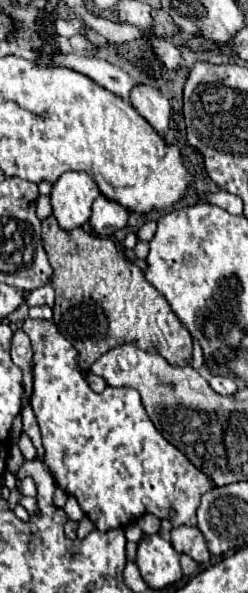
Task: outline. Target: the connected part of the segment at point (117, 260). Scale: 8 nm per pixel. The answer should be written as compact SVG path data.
M54 216L42 220L42 242L48 254L48 262L54 268L52 286L56 290L56 302L52 306L54 324L60 334L70 340L80 352L80 368L86 372L92 362L96 362L104 352L120 344L136 344L138 348L164 356L170 364L186 364L192 356L192 336L180 324L178 316L172 312L166 298L144 278L144 272L130 262L114 244L112 238L102 238L88 234L84 228L62 230Z

